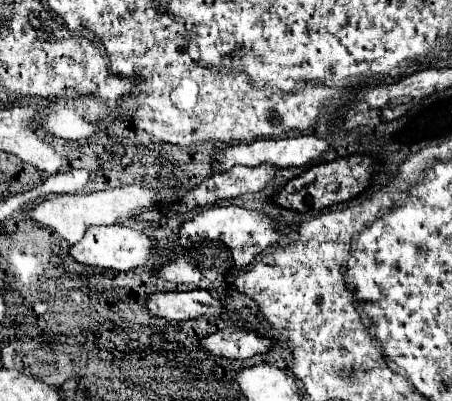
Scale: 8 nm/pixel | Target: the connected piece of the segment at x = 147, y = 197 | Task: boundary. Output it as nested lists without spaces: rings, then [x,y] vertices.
[[[128,185],[128,187],[114,187],[108,191],[98,191],[98,193],[88,193],[88,195],[60,195],[54,199],[46,199],[40,205],[32,207],[28,215],[32,221],[42,223],[50,229],[54,229],[60,237],[76,243],[82,239],[86,227],[90,225],[114,225],[132,219],[136,213],[140,213],[144,207],[150,207],[154,199],[152,189],[144,189],[140,185]]]

